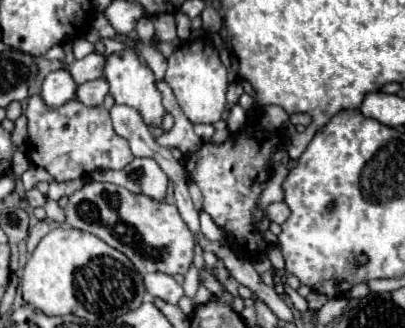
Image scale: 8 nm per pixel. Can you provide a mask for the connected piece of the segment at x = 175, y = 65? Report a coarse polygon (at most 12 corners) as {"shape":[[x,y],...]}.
{"shape":[[184,41],[164,81],[192,123],[216,123],[226,67],[210,41]]}

